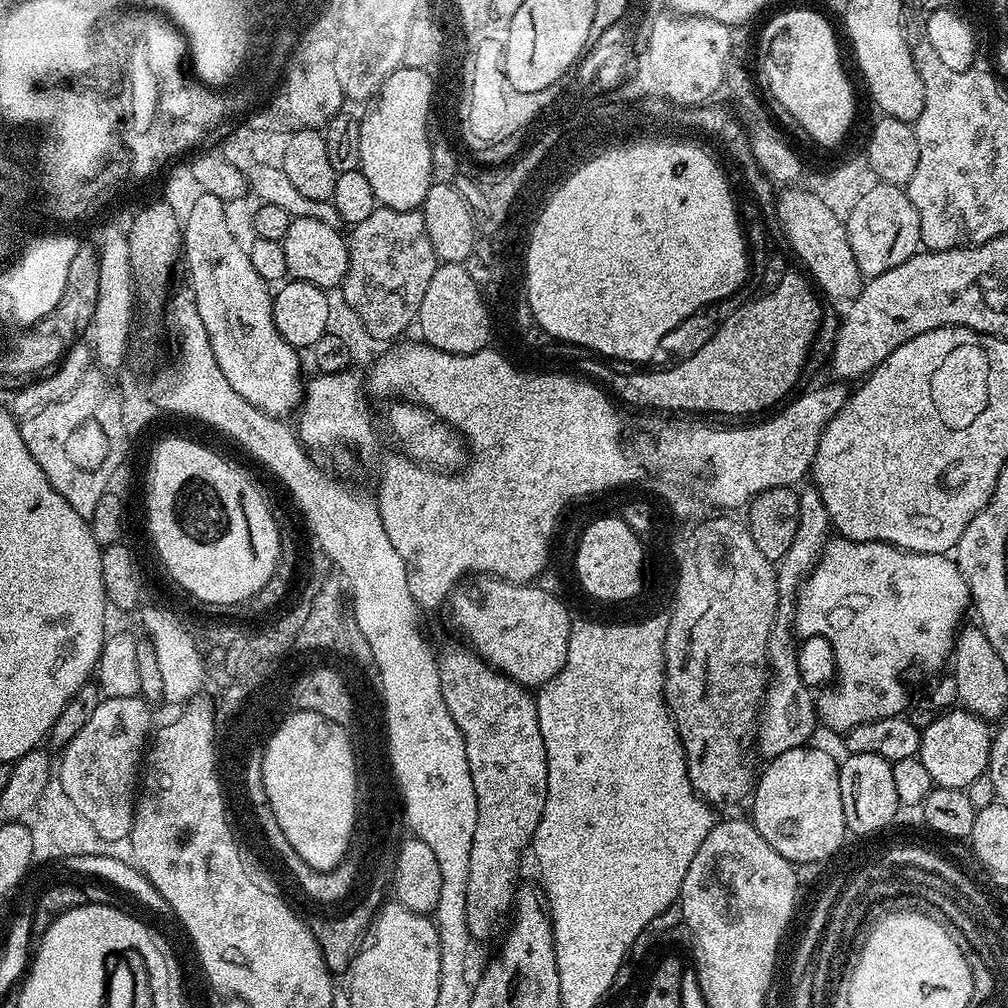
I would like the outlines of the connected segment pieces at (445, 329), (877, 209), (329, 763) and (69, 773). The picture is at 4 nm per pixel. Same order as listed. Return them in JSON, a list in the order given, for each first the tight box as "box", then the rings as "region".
[{"box":[416,263,490,354],"region":[[[437,263],[434,278],[430,278],[430,286],[426,286],[426,295],[422,297],[422,306],[416,315],[416,324],[418,329],[420,328],[419,339],[423,343],[450,354],[474,354],[482,351],[489,343],[490,325],[481,285],[476,284],[474,278],[470,278],[464,264]]]},{"box":[850,181,921,279],"region":[[[882,181],[880,188],[874,188],[870,194],[866,194],[856,206],[850,218],[850,234],[858,262],[864,268],[863,274],[867,279],[872,279],[894,266],[901,265],[919,251],[921,219],[907,191],[901,185]]]},{"box":[261,711,358,872],"region":[[[293,711],[291,714],[284,716],[275,731],[268,736],[264,749],[264,765],[261,770],[264,775],[262,790],[273,810],[274,818],[278,822],[278,826],[282,826],[282,834],[286,834],[287,841],[290,842],[290,846],[294,846],[294,850],[299,858],[302,858],[302,862],[306,862],[311,868],[319,872],[329,872],[331,868],[337,868],[347,857],[344,855],[347,854],[348,843],[352,840],[352,827],[358,823],[358,816],[352,812],[352,759],[346,758],[346,741],[344,741],[344,735],[348,731],[347,727],[327,720],[326,717],[322,717],[318,713]]]},{"box":[58,696,151,839],"region":[[[140,696],[101,699],[98,710],[90,714],[86,726],[82,726],[82,730],[78,730],[73,740],[62,749],[64,757],[60,760],[58,771],[62,788],[75,806],[78,806],[79,813],[91,823],[99,838],[126,839],[132,835],[132,820],[136,816],[138,777],[142,772],[142,749],[150,740],[147,734],[147,730],[151,728],[146,711],[148,705],[147,700]]]}]

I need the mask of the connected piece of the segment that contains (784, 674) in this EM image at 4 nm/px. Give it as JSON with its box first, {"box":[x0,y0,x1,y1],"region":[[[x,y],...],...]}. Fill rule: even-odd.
{"box":[755,588,818,761],"region":[[[792,588],[792,600],[784,604],[784,595],[779,595],[775,608],[775,622],[767,639],[768,667],[778,672],[765,689],[765,698],[758,712],[755,736],[760,738],[760,752],[765,761],[770,761],[778,754],[786,754],[786,750],[803,748],[809,743],[814,728],[818,726],[815,697],[811,687],[801,678],[798,662],[798,646],[795,624],[797,618],[797,598],[799,591]]]}

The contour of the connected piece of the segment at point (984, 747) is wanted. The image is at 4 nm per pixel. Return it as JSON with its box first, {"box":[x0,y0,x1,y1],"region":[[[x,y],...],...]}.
{"box":[919,710,993,790],"region":[[[967,710],[945,711],[936,722],[922,732],[919,758],[937,788],[966,790],[976,778],[988,771],[993,733],[981,717]]]}

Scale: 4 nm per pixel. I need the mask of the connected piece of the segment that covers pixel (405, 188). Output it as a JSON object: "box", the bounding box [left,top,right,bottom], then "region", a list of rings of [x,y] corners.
{"box":[360,68,433,210],"region":[[[397,68],[384,80],[380,91],[374,97],[374,105],[360,121],[361,160],[360,171],[366,174],[370,187],[376,195],[377,205],[406,210],[419,209],[423,205],[428,188],[433,184],[431,146],[428,144],[428,132],[424,108],[426,106],[426,78],[421,72],[400,72]]]}

